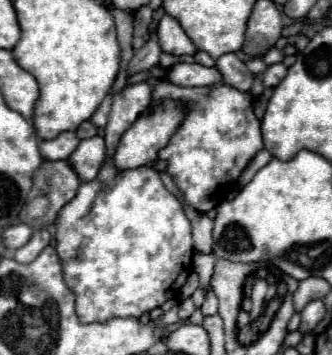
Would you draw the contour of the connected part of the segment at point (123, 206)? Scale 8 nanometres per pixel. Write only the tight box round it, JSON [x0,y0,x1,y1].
[56,165,194,323]

